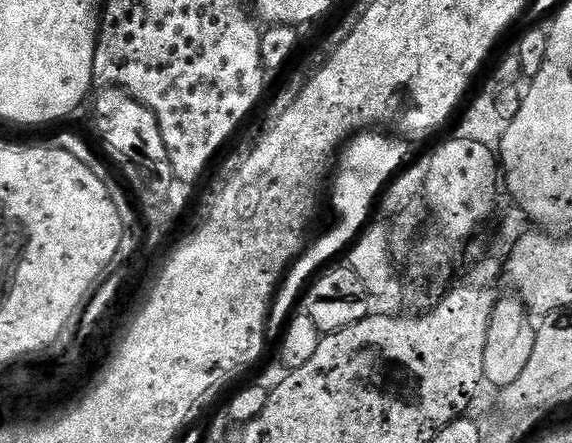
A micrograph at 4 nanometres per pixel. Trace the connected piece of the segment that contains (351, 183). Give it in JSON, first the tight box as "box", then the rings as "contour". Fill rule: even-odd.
{"box":[270,133,409,326],"contour":[[[361,133],[349,140],[340,156],[339,166],[336,168],[337,179],[333,187],[333,207],[337,213],[337,223],[314,244],[312,242],[288,268],[270,308],[272,326],[279,324],[282,326],[288,320],[294,310],[292,307],[296,299],[298,302],[308,283],[327,265],[325,264],[327,261],[340,252],[342,254],[370,222],[369,210],[372,207],[374,210],[387,184],[406,166],[405,154],[408,153],[409,147],[405,143],[408,142],[385,133]]]}

